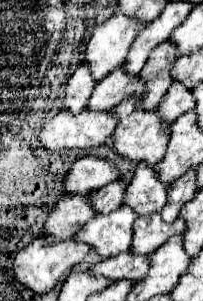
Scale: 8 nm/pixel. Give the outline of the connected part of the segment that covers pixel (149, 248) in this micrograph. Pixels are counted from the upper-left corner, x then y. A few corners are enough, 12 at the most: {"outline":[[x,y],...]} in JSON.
{"outline":[[137,217],[133,251],[147,255],[185,231],[185,221]]}

